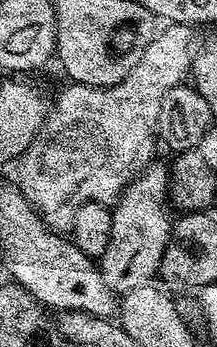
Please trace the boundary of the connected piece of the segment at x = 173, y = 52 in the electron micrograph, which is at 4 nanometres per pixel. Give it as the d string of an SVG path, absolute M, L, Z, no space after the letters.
M167 24L165 28L163 33L162 30L155 32L152 43L148 43L148 51L144 51L140 63L136 63L136 67L132 67L132 71L120 83L103 89L91 85L67 84L67 89L58 98L53 98L42 129L17 162L18 189L38 212L42 222L54 232L69 234L72 219L84 203L117 201L128 187L128 183L155 160L154 141L156 145L160 103L164 103L167 91L175 89L187 80L192 69L190 44L194 41L195 33L188 25Z

